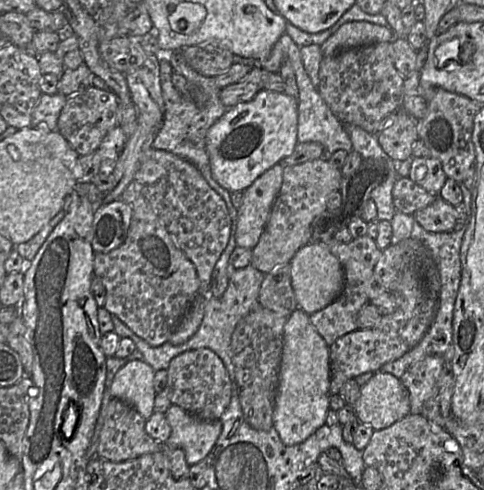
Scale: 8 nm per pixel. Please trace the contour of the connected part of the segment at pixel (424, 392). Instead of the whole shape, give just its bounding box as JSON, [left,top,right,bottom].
[400,355,449,414]

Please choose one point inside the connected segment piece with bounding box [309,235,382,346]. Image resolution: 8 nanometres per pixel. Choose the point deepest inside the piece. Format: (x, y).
(358, 257)

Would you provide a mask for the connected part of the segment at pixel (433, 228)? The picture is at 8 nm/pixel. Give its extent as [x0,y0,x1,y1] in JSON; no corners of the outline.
[413,197,457,233]

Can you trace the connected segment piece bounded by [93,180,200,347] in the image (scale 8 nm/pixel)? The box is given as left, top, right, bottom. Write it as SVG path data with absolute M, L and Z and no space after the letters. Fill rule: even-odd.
M132 181L121 194L120 200L132 209L130 227L124 242L107 253L95 253L93 274L105 287L103 307L117 316L138 337L151 346L168 342L194 298L200 293L200 282L194 264L178 248L157 214L142 194L141 185Z

